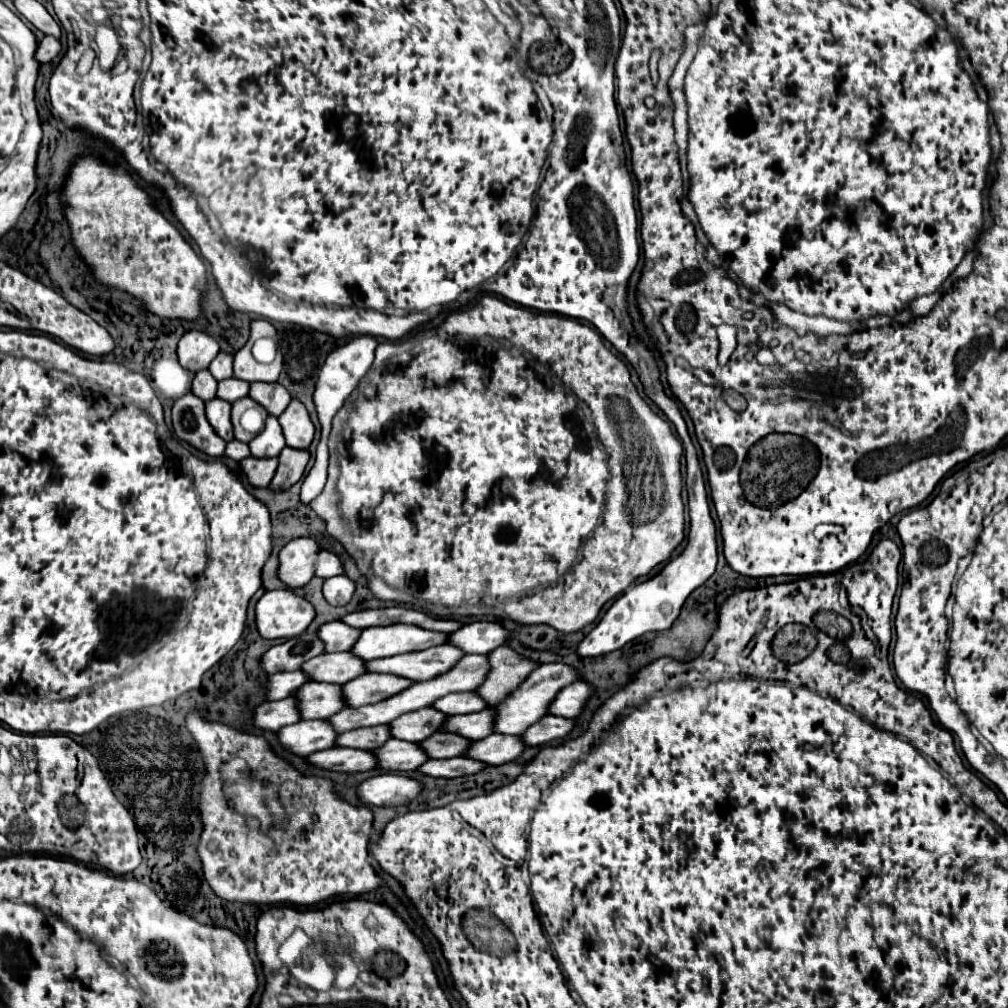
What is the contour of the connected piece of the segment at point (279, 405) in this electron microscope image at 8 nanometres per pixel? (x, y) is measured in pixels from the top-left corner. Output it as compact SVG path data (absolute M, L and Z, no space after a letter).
M253 382L249 396L255 402L263 404L263 408L273 416L279 416L291 400L291 394L287 394L283 384L279 384L279 382L269 382L269 384L267 382Z

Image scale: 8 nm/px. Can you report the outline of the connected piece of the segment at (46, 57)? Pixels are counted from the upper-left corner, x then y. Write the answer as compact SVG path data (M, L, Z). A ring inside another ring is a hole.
M45 36L45 38L39 42L37 58L39 58L41 64L45 64L45 62L51 62L59 52L61 52L61 42L59 42L59 38Z

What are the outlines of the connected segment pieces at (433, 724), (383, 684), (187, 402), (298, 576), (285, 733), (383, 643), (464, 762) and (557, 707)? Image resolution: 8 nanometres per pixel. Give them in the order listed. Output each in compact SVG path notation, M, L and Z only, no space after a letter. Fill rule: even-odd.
M433 708L415 710L411 714L399 716L395 722L391 722L391 734L399 740L423 742L429 736L437 734L443 728L447 718L449 718L447 714L433 710Z
M367 672L367 674L343 684L343 698L347 698L347 704L351 708L359 708L359 706L387 700L393 694L399 694L401 690L407 690L413 684L415 684L413 680L399 678L395 674Z
M193 392L177 398L173 404L173 430L177 438L189 442L197 450L209 456L223 456L225 440L215 434L213 426L205 418L205 402L197 398Z
M295 538L279 554L279 578L289 588L301 588L315 576L321 544L315 538Z
M301 720L279 730L279 740L285 748L299 756L309 756L317 750L335 746L339 732L329 720Z
M391 624L391 626L377 626L365 628L359 642L355 644L353 654L359 654L363 660L375 658L389 658L397 654L427 650L433 646L441 646L449 642L447 632L433 632L413 624Z
M459 756L459 758L445 758L445 760L425 762L419 770L421 770L423 774L437 776L437 778L457 778L457 776L477 774L477 772L481 772L483 768L487 768L485 762L473 760L473 758L467 758L467 756Z
M579 680L559 692L559 698L551 704L551 714L563 716L563 718L575 718L583 712L591 696L595 694L595 686L591 682Z

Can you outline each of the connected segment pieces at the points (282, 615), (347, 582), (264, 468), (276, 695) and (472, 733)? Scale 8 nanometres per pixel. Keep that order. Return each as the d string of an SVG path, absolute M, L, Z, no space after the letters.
M293 590L265 592L257 602L257 630L263 638L295 638L307 630L315 618L315 608Z
M333 576L325 580L323 596L331 606L345 606L351 602L353 594L357 590L357 584L347 576Z
M247 456L241 460L241 470L253 486L269 486L279 466L279 458L253 458Z
M301 670L273 674L269 676L269 684L267 684L267 700L283 700L287 696L293 696L301 686L309 682L311 678Z
M487 706L481 712L451 716L445 732L457 732L469 740L483 740L495 732L495 706Z

